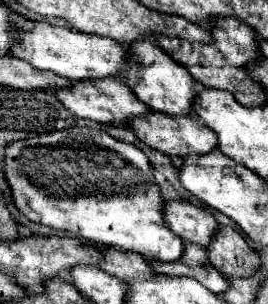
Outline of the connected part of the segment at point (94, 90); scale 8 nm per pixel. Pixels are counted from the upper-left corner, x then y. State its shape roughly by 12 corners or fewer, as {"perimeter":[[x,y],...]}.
{"perimeter":[[116,77],[54,91],[76,117],[122,123],[150,109]]}

